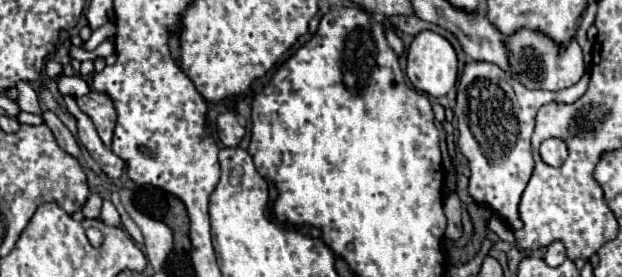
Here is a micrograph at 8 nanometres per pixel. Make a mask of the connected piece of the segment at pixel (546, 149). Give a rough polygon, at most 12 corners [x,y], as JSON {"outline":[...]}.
{"outline":[[548,138],[540,156],[548,166],[560,166],[568,146],[560,138]]}

